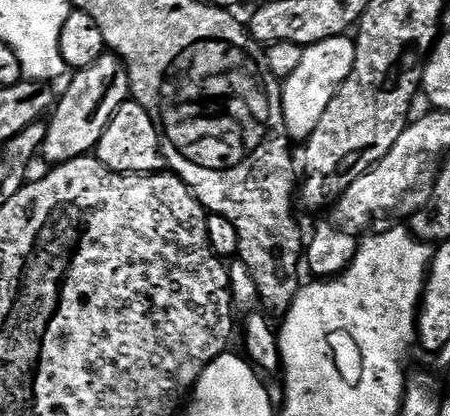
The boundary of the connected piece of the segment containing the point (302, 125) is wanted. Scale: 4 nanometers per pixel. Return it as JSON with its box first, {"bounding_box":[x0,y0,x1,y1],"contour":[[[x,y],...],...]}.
{"bounding_box":[281,35,357,142],"contour":[[[349,35],[323,39],[323,43],[304,46],[305,54],[299,63],[299,68],[283,82],[281,87],[285,126],[294,142],[308,142],[315,127],[319,127],[319,119],[323,119],[331,99],[335,99],[347,75],[351,75],[351,67],[355,67],[356,50],[357,42]]]}

